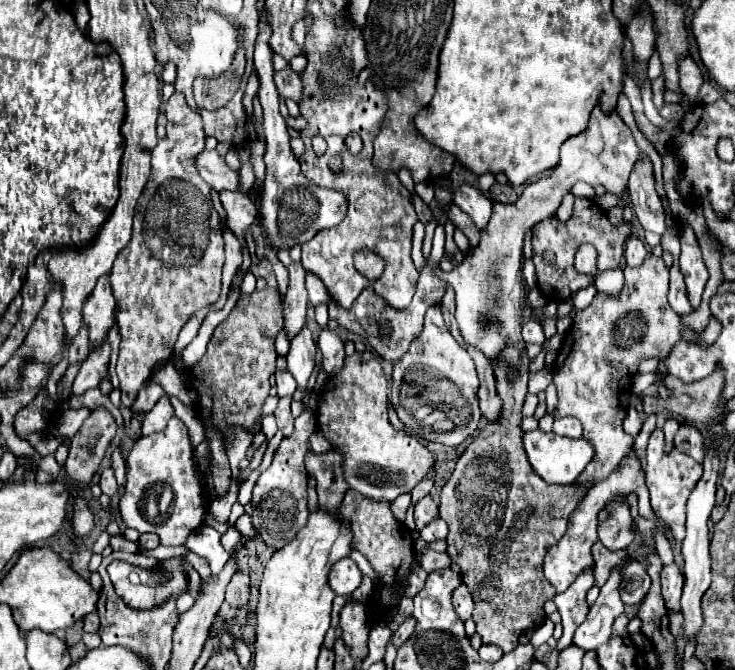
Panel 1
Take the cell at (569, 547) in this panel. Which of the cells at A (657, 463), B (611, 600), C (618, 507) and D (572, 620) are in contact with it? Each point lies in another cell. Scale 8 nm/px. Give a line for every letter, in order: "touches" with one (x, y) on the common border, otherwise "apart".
A: touches (644, 477)
B: apart
C: touches (614, 501)
D: touches (574, 579)

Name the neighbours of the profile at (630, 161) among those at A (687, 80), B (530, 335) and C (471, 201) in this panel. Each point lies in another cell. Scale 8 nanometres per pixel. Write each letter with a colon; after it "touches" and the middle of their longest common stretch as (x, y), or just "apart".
A: apart
B: touches (521, 333)
C: touches (489, 218)

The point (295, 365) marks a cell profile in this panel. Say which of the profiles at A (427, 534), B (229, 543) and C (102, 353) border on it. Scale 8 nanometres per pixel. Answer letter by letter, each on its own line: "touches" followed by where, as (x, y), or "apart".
A: apart
B: apart
C: apart

